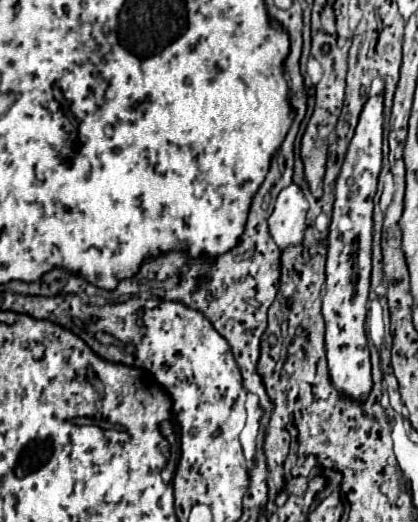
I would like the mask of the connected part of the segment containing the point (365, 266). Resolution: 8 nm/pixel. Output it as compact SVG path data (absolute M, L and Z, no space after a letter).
M383 94L371 96L355 128L341 174L335 186L335 206L329 226L327 252L327 292L323 296L325 316L325 348L327 366L333 386L351 400L361 400L373 388L365 314L371 276L371 230L373 230L373 196L377 190L377 176L381 170L381 140L383 140Z

